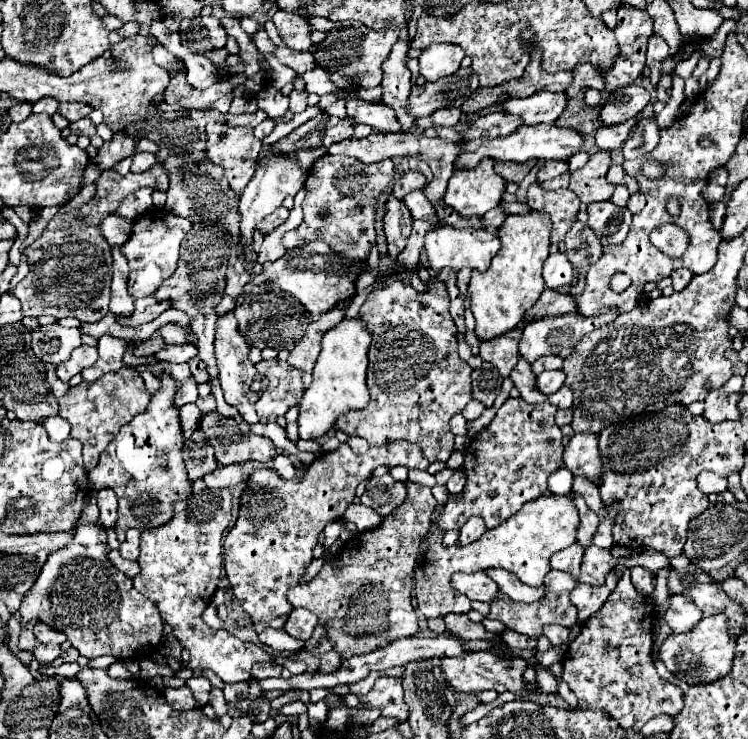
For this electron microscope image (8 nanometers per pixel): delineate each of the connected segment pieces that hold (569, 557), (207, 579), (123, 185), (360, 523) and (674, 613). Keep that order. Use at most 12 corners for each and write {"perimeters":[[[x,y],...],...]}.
{"perimeters":[[[573,543],[551,557],[551,569],[579,577],[583,547]],[[231,489],[175,501],[141,533],[133,587],[223,683],[271,653],[203,619],[221,575]],[[145,173],[97,179],[27,249],[13,295],[23,317],[95,323],[109,313],[111,247],[101,223]],[[351,503],[343,519],[357,531],[369,531],[383,521],[371,507]],[[671,595],[663,615],[673,633],[693,629],[703,613],[691,599]]]}

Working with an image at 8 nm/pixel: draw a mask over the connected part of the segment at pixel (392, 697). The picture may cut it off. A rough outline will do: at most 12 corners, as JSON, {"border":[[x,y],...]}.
{"border":[[379,677],[359,695],[361,709],[379,709],[399,723],[409,719],[401,679]]}

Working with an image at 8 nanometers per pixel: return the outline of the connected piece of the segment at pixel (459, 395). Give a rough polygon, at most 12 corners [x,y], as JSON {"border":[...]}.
{"border":[[395,281],[359,313],[371,401],[337,429],[453,453],[471,401],[445,281]]}

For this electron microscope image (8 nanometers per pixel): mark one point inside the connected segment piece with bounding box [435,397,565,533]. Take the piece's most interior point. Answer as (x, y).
(507, 463)

